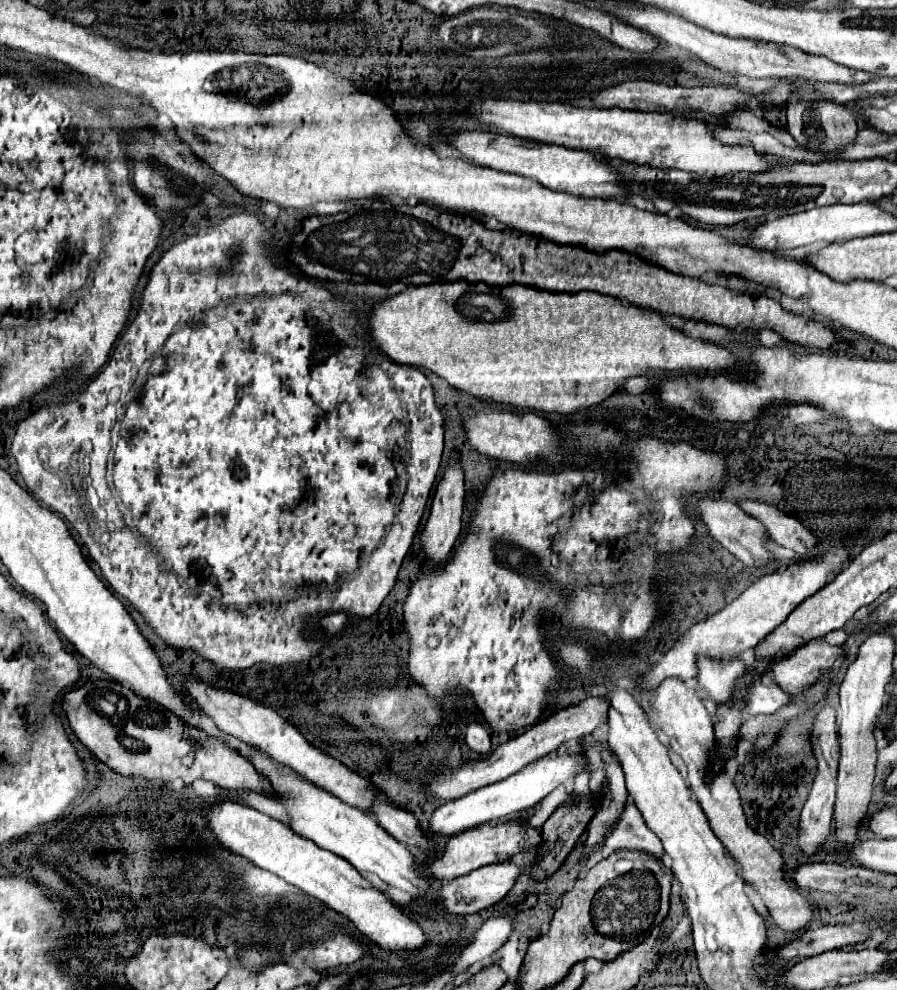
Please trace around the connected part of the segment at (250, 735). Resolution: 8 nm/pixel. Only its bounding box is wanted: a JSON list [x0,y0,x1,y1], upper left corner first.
[186,679,380,815]

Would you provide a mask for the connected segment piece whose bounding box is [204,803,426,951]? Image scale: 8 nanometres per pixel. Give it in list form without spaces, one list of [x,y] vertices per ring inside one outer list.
[[[222,803],[204,811],[206,819],[214,835],[222,841],[230,851],[250,859],[260,869],[266,869],[290,885],[302,889],[310,897],[316,897],[326,907],[350,919],[362,935],[374,941],[380,949],[386,951],[418,951],[426,945],[426,935],[422,927],[412,921],[392,899],[388,899],[382,891],[374,889],[368,879],[364,879],[346,859],[316,847],[316,843],[308,839],[300,839],[290,827],[284,823],[240,803]]]

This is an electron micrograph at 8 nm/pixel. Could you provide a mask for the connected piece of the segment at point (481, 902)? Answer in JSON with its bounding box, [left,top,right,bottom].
[442,863,524,915]

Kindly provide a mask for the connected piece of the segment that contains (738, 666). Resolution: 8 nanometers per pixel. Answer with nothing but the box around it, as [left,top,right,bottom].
[698,659,746,705]

